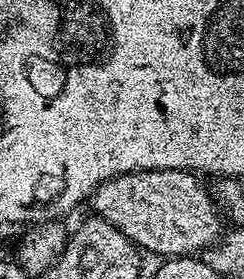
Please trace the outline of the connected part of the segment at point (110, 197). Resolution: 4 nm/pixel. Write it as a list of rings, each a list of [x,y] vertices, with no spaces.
[[[135,170],[132,174],[123,174],[122,176],[114,176],[110,180],[103,182],[98,186],[90,199],[90,207],[92,206],[92,214],[100,218],[104,222],[114,224],[114,228],[118,228],[122,232],[122,236],[126,236],[136,247],[141,251],[147,252],[149,250],[152,254],[164,254],[160,256],[192,256],[197,252],[203,251],[205,248],[221,241],[222,230],[220,234],[220,218],[222,219],[221,211],[218,209],[218,203],[208,190],[200,182],[201,179],[197,177],[191,170]]]

